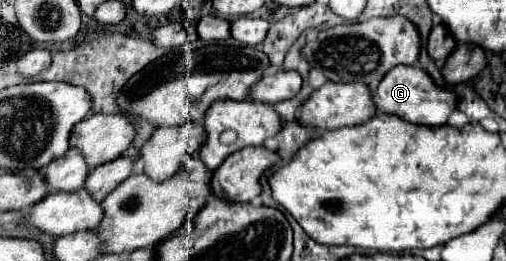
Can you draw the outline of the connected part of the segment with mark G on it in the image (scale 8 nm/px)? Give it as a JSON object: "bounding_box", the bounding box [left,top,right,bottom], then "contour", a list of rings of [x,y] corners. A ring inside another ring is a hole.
{"bounding_box":[372,66,456,126],"contour":[[[396,66],[394,70],[386,72],[380,84],[372,90],[372,102],[376,110],[386,114],[394,114],[412,124],[426,124],[426,126],[440,126],[446,124],[446,118],[452,110],[456,110],[456,94],[444,88],[438,88],[434,80],[422,70],[422,66]]]}

